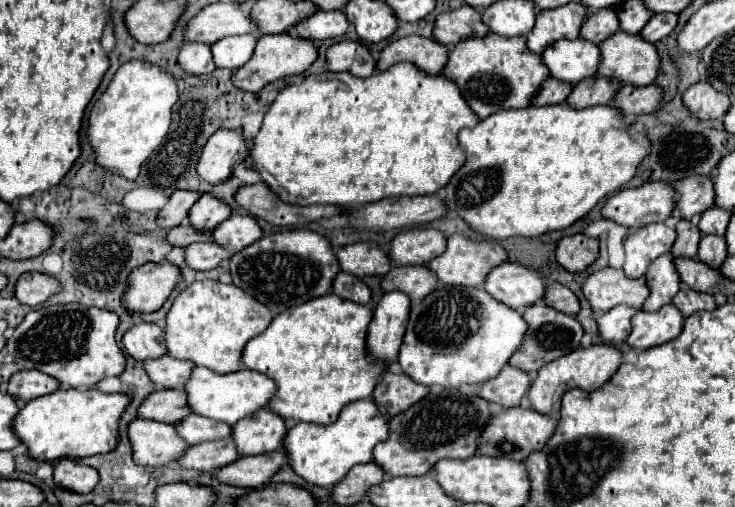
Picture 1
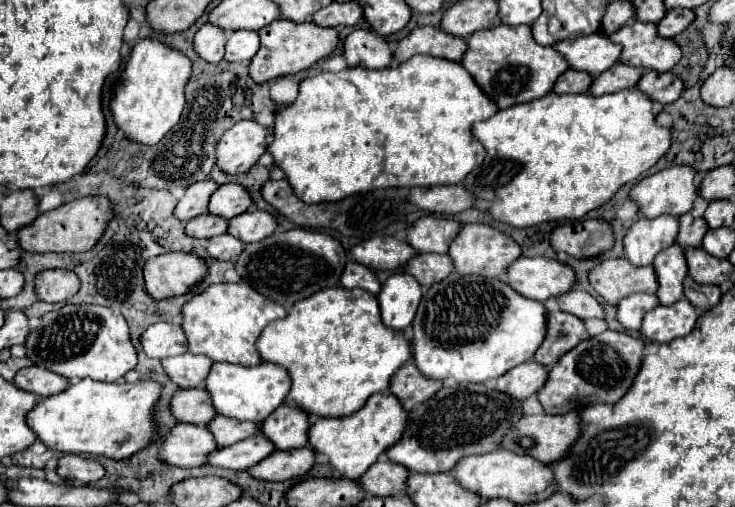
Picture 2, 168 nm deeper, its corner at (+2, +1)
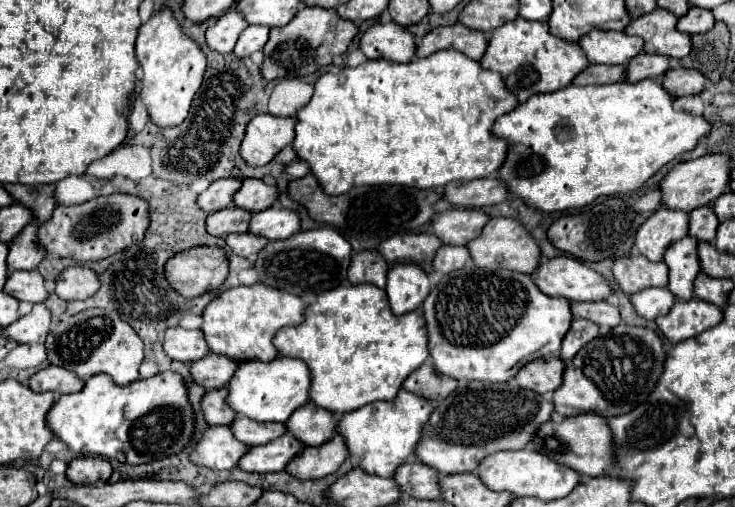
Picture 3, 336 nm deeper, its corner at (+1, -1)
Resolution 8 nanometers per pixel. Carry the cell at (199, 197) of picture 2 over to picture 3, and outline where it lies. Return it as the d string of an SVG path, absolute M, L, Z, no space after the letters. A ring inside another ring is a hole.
M216 180L212 182L200 196L198 196L198 208L204 210L206 214L228 208L232 204L232 194L240 188L242 180Z

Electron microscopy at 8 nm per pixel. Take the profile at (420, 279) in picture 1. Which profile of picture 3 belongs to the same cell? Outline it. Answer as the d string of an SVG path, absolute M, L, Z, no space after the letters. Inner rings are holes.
M442 246L432 260L432 268L440 274L450 274L460 270L468 260L470 256L466 254L466 246Z

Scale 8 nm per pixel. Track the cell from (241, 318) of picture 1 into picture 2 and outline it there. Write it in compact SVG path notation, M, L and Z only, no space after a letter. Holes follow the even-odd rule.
M211 284L201 294L193 296L183 308L183 330L187 334L187 344L191 354L205 354L205 356L219 356L213 358L215 362L231 362L241 366L255 366L261 362L257 352L257 338L261 336L263 328L273 320L285 318L287 310L257 294L249 284Z

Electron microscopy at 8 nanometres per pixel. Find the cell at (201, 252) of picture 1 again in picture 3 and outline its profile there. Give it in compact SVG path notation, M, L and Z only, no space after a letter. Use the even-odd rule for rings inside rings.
M228 234L226 236L226 246L232 254L244 256L244 258L254 258L268 240L262 240L262 236L254 234Z

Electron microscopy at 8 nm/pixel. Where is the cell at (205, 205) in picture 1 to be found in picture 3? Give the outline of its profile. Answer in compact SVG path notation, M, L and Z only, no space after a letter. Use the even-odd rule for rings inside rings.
M242 180L240 190L232 196L232 202L236 208L242 208L250 214L258 210L270 208L278 198L278 190L272 184L266 184L262 180Z

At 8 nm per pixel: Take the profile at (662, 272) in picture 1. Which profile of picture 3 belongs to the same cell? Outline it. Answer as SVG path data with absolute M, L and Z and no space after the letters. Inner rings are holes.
M686 236L674 242L664 254L664 262L668 264L668 276L670 276L668 288L678 300L692 298L692 280L700 272L696 244L698 242L694 238Z

